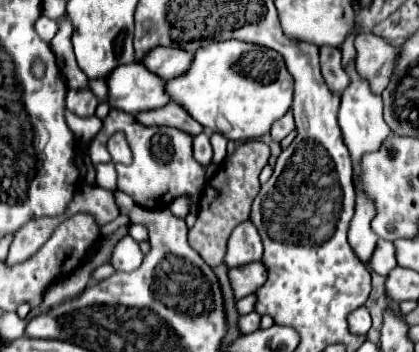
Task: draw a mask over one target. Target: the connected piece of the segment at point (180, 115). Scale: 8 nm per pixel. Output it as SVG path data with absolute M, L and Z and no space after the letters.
M170 101L162 109L140 113L138 121L142 121L144 125L176 127L176 129L182 129L182 131L186 131L190 135L198 135L198 133L204 131L204 127L194 117L190 117L190 113L186 113L186 109L182 105L178 105L176 101Z

